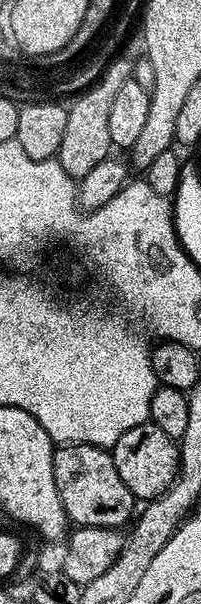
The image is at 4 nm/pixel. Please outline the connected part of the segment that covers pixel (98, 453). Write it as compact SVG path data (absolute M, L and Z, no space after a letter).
M62 444L53 450L53 473L65 515L76 527L120 529L134 519L135 498L115 470L112 451L90 444Z

